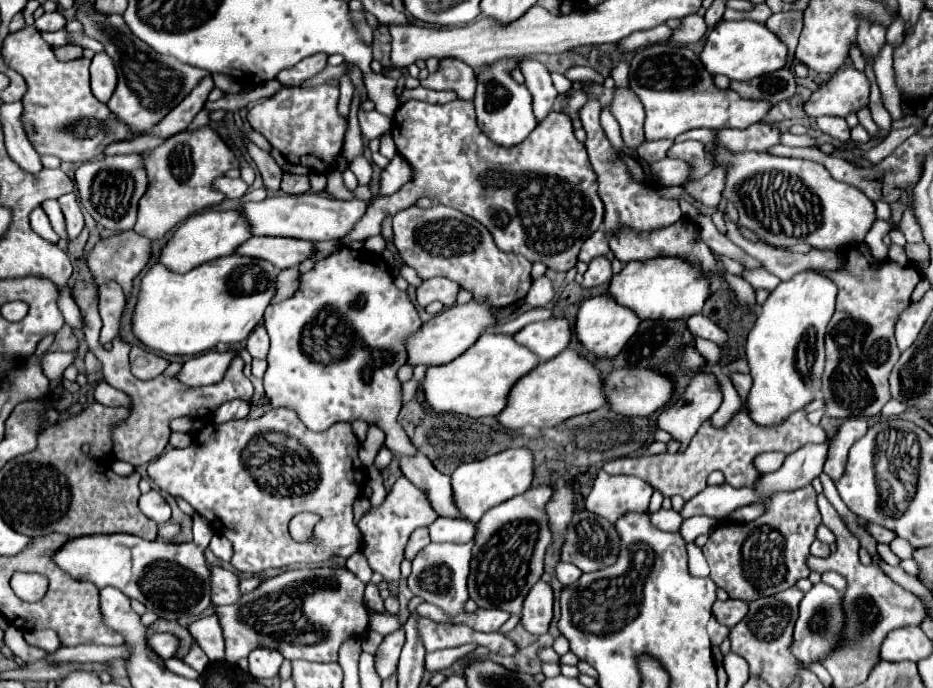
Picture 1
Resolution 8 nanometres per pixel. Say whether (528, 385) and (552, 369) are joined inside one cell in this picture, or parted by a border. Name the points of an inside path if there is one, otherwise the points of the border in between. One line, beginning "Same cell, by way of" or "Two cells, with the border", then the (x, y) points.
Same cell, by way of (542, 381)

